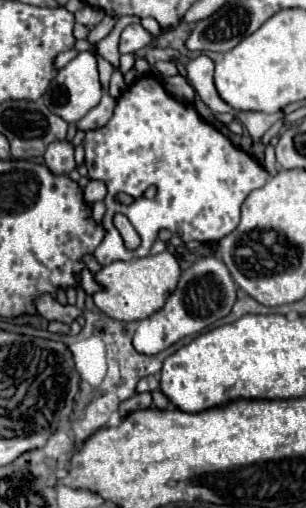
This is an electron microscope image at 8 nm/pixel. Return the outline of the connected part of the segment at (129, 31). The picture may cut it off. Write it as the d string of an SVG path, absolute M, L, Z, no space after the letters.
M130 24L124 28L120 36L120 54L134 54L140 48L148 46L152 36L140 26L140 24Z

